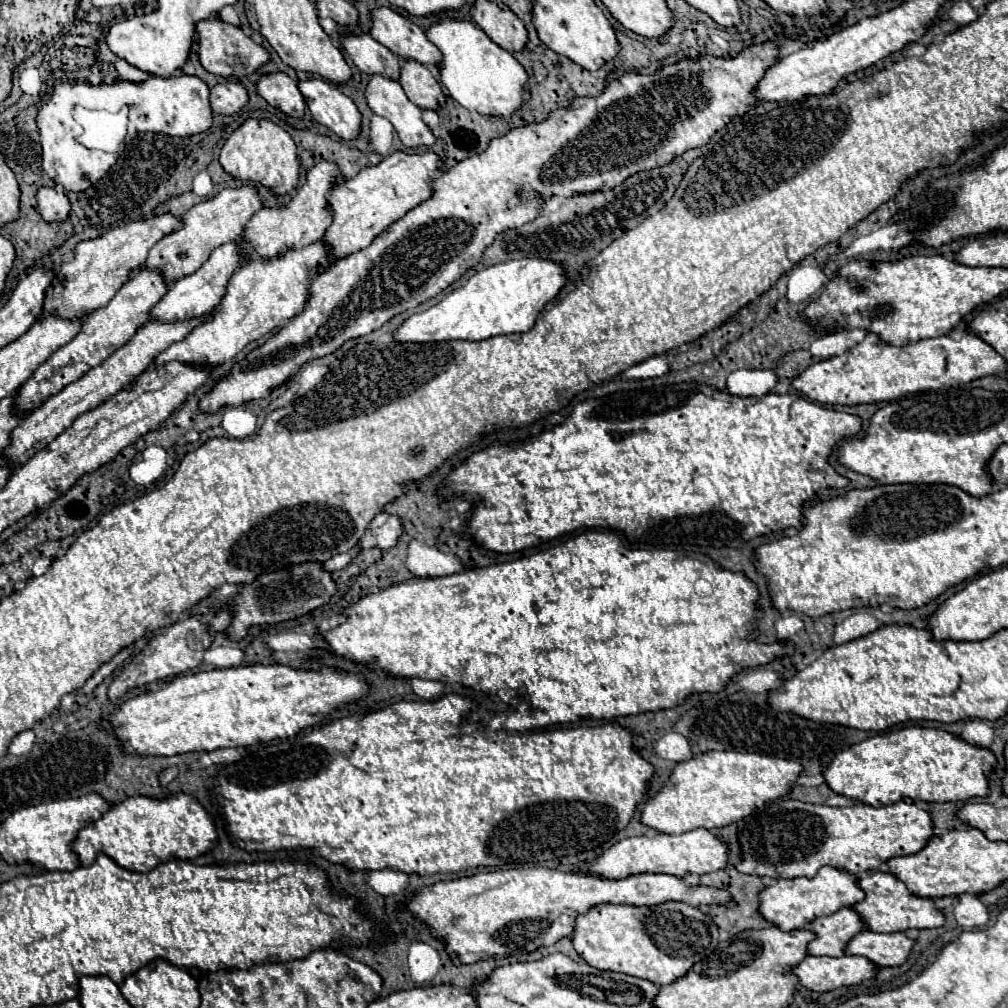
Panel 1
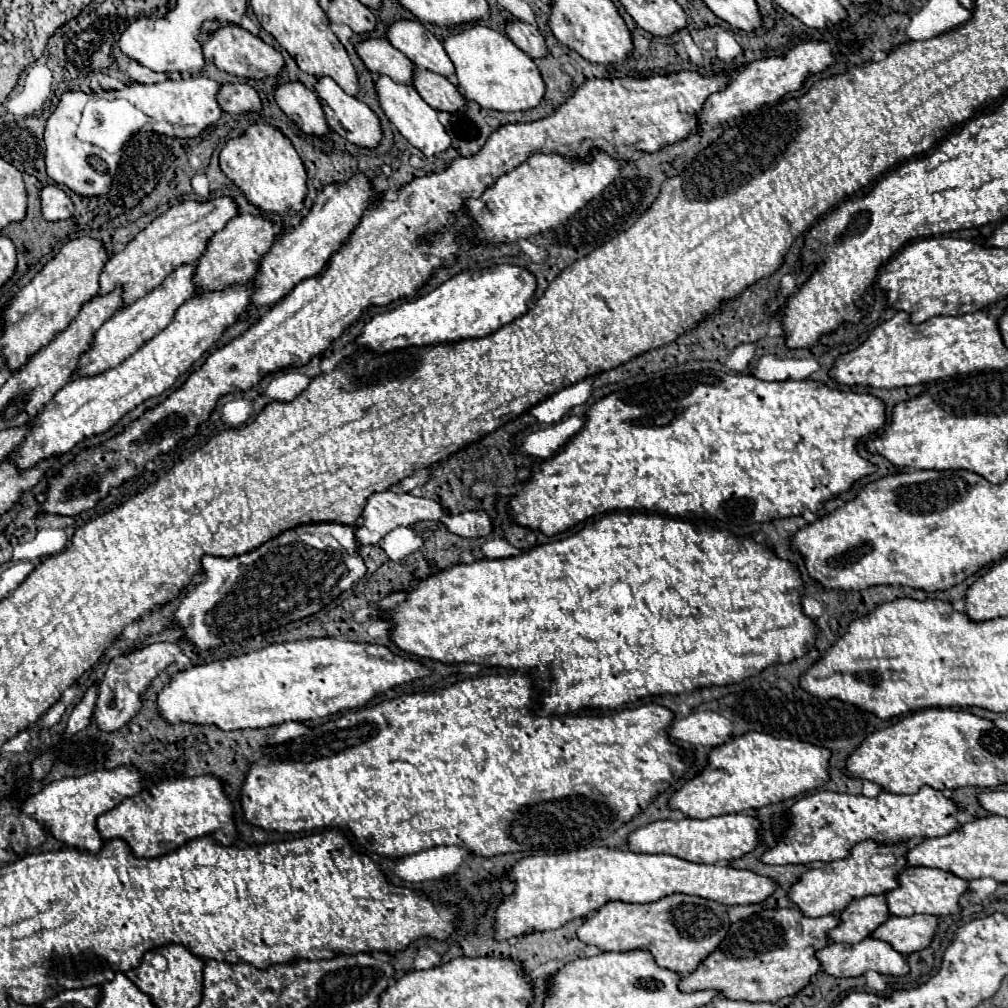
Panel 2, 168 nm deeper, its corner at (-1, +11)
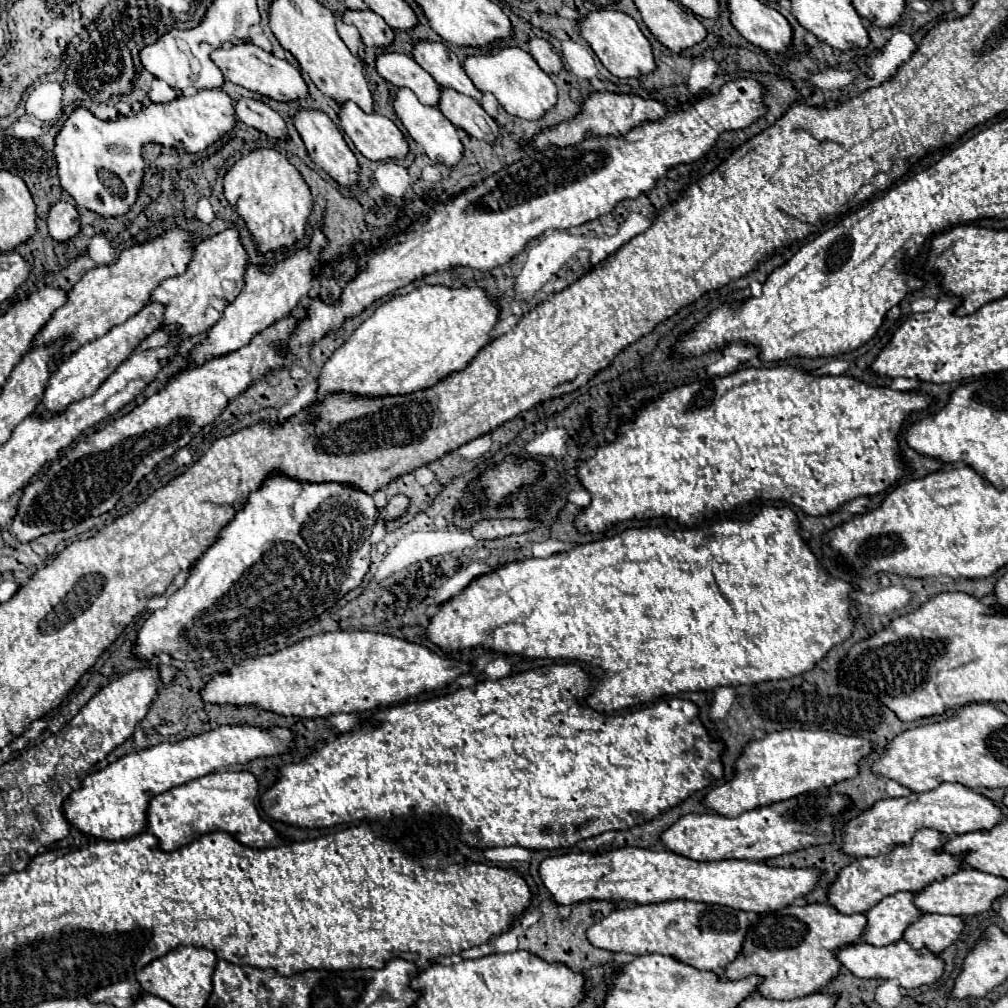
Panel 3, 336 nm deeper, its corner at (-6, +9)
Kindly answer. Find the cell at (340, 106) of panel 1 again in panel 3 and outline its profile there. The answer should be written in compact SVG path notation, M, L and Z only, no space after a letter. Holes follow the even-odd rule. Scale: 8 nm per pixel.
M353 101L341 103L337 115L341 129L367 159L383 161L407 155L407 141L391 119L379 113L365 113Z

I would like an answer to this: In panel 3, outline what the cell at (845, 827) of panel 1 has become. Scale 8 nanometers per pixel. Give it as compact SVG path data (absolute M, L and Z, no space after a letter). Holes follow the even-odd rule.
M941 783L937 789L927 793L911 793L907 797L883 799L873 807L865 809L855 819L843 825L843 845L841 849L853 857L873 857L887 853L899 843L909 843L919 829L935 829L941 835L955 837L969 831L991 829L997 825L1001 811L981 793L975 793L959 783Z

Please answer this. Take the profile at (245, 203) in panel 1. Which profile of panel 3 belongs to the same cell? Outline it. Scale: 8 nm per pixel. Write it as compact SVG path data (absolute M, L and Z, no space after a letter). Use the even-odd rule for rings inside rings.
M173 225L171 229L145 243L137 243L121 251L117 263L101 265L87 271L81 281L75 283L75 287L69 291L67 303L53 313L53 319L35 337L35 345L45 345L59 337L69 337L63 347L63 355L69 355L81 345L105 335L115 325L139 313L139 309L143 309L143 305L149 301L151 293L159 287L161 281L185 273L187 265L191 263L193 251L193 233L185 231L179 225Z

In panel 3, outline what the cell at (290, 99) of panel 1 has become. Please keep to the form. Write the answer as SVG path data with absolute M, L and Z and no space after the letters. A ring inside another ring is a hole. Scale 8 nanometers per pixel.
M299 109L295 113L295 129L299 131L305 147L307 147L307 153L313 157L313 161L323 167L337 183L341 185L347 185L347 187L353 187L357 183L357 157L353 155L353 151L347 147L339 127L333 123L333 119L319 111L319 109Z

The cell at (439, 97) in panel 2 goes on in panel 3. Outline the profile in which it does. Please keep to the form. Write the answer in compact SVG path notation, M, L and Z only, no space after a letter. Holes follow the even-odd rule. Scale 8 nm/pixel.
M441 87L441 95L439 95L437 109L455 127L461 127L471 137L485 139L485 141L491 141L493 143L497 139L497 135L499 135L499 127L493 121L493 117L489 117L473 97L461 95L455 89Z

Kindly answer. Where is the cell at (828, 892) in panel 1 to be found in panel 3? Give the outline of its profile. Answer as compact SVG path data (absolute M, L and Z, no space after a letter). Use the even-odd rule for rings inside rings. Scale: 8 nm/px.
M921 829L915 833L913 841L907 845L897 845L889 853L877 857L861 857L849 863L839 871L839 877L829 885L827 897L829 905L835 907L843 915L867 913L875 907L883 897L899 893L899 891L919 891L933 881L939 881L951 873L955 873L961 865L959 855L937 853L937 849L945 843L945 837L933 829Z

